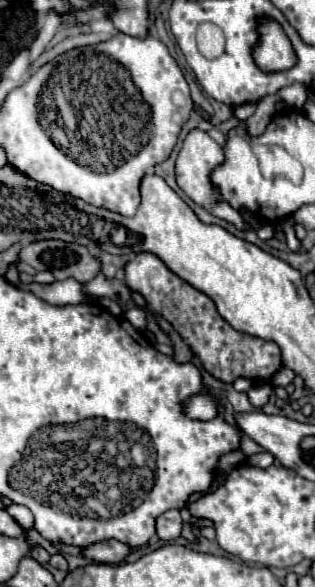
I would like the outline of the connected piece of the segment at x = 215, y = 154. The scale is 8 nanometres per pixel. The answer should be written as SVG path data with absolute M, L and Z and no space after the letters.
M192 129L192 131L186 135L186 139L184 139L184 143L182 143L182 149L180 149L178 157L176 157L176 181L178 181L178 187L180 187L196 205L202 205L202 207L208 209L212 215L216 215L216 217L220 217L220 219L232 223L236 229L248 231L250 225L242 219L242 215L240 215L236 209L232 209L230 205L226 205L224 201L220 201L218 195L214 193L214 189L210 187L208 175L210 175L210 171L212 171L216 165L220 165L222 161L224 161L224 151L222 151L222 147L220 147L206 131L202 131L202 129Z

